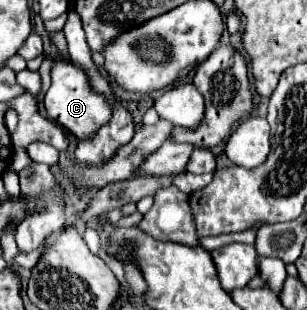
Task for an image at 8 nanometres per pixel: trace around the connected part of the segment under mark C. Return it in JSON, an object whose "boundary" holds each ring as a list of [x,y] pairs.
{"boundary":[[[55,59],[55,65],[51,69],[51,87],[45,93],[43,103],[45,103],[47,117],[51,121],[57,121],[71,133],[75,133],[79,139],[93,135],[95,129],[99,129],[101,125],[105,125],[111,119],[109,103],[101,95],[97,95],[89,89],[85,73],[81,69],[77,69],[73,63],[61,63],[59,59]]]}

